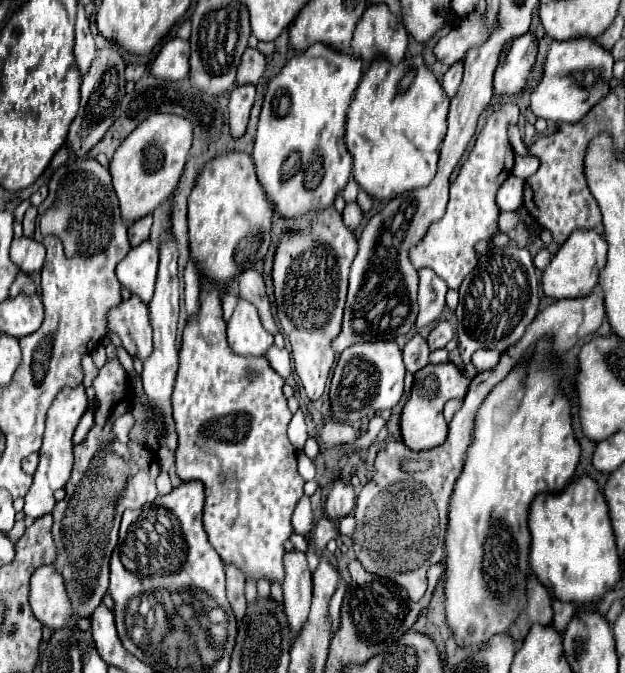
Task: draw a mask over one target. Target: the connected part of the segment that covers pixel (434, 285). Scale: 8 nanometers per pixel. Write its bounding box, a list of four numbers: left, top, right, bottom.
[416,268,448,328]

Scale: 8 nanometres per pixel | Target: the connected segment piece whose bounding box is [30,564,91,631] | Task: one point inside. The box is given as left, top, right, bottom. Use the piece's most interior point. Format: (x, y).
(48, 599)

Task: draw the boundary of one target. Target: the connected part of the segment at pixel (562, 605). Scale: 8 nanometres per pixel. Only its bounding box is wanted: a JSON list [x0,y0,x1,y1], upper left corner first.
[552,600,576,632]

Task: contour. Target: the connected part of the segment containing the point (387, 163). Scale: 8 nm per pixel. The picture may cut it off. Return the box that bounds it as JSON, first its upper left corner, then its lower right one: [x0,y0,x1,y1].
[346,56,448,200]

